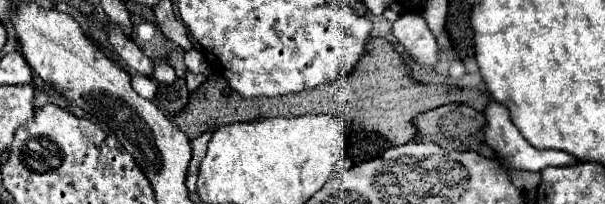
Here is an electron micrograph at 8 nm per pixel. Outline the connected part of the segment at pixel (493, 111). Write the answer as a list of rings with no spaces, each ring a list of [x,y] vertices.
[[[492,102],[486,110],[484,110],[486,118],[488,118],[488,130],[486,130],[486,144],[492,146],[498,154],[500,154],[500,162],[504,168],[512,166],[518,170],[530,170],[530,172],[540,172],[546,166],[574,166],[580,160],[574,160],[574,156],[566,154],[566,152],[558,152],[558,150],[538,150],[534,148],[520,132],[518,128],[512,124],[510,120],[510,112],[506,106]]]

